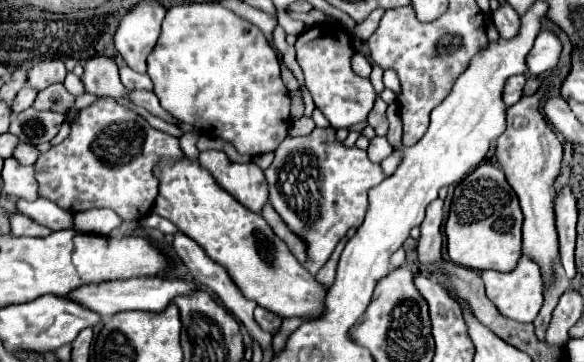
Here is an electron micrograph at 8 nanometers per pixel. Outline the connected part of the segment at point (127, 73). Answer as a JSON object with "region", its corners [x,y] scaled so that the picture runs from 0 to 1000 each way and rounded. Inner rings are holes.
{"region":[[[219,182],[205,188],[205,215],[219,249],[260,249],[257,215],[250,204],[236,204],[236,199],[223,193]]]}

